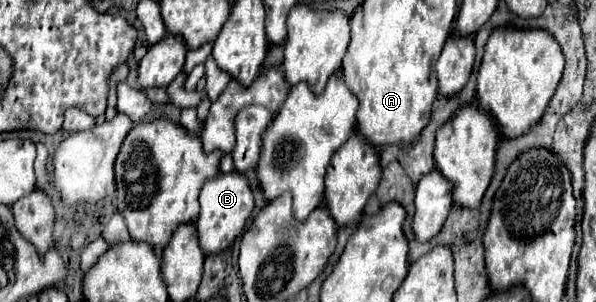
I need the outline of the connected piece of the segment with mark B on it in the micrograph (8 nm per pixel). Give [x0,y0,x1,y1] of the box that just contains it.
[196,171,254,255]

